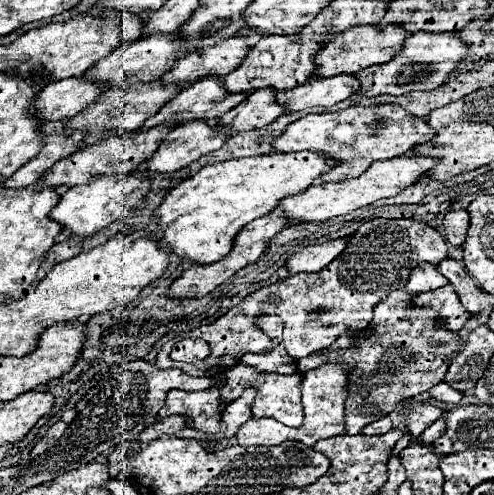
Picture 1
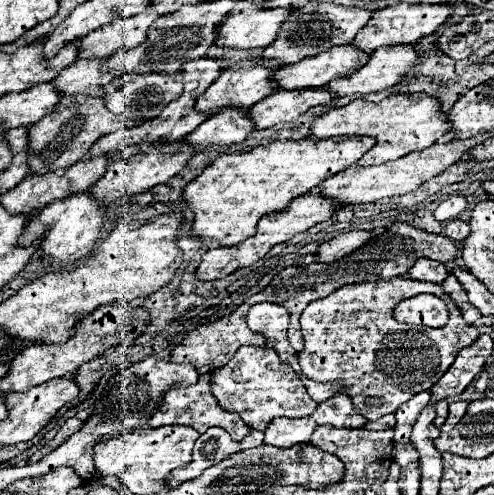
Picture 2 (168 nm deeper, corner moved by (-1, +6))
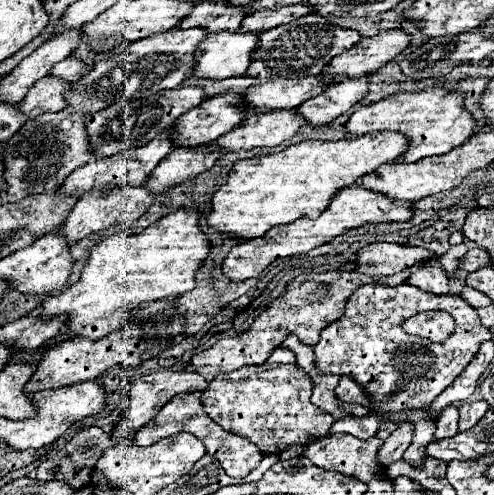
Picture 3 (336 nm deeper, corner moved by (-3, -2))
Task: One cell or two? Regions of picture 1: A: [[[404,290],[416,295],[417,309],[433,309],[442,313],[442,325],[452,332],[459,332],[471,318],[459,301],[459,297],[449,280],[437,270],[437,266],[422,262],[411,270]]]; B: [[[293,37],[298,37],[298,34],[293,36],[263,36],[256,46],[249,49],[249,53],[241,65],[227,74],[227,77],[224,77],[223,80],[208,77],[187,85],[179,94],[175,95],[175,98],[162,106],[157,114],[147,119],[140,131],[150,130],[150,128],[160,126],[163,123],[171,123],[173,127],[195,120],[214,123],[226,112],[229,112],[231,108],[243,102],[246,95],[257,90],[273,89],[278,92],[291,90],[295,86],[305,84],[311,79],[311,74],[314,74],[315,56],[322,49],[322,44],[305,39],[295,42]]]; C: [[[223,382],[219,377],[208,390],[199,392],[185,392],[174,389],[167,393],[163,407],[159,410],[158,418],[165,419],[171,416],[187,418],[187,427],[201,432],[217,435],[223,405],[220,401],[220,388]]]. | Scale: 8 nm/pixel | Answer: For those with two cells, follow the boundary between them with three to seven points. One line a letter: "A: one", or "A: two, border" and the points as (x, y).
A: two, border (448, 283), (428, 291), (422, 291), (416, 295)
B: two, border (223, 80), (224, 88), (228, 93), (241, 92), (245, 95)
C: one

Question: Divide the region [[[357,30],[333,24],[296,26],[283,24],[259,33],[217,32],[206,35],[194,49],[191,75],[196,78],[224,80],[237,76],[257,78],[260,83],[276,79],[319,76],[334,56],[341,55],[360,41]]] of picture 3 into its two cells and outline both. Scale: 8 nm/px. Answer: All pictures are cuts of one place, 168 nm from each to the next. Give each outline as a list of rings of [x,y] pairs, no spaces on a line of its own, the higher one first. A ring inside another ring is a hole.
[[[283,24],[271,30],[261,32],[258,45],[255,45],[251,61],[246,69],[246,75],[257,78],[260,83],[276,79],[305,78],[319,76],[322,69],[334,56],[341,55],[360,41],[357,30],[334,26],[333,24],[312,24],[311,26],[296,26]]]
[[[238,31],[206,35],[194,49],[191,75],[210,80],[246,75],[259,35]]]

